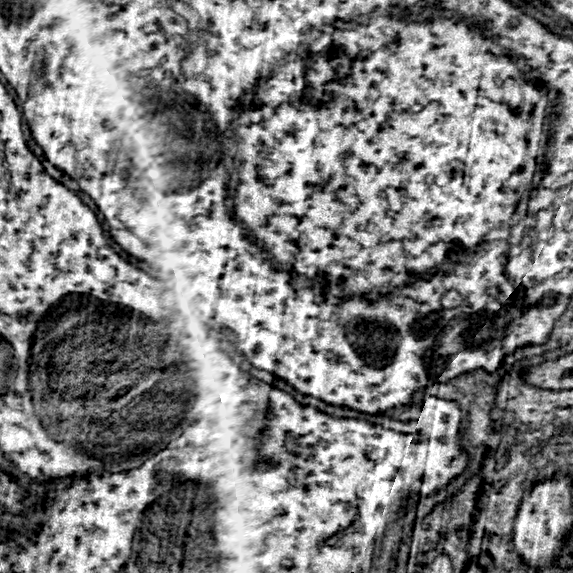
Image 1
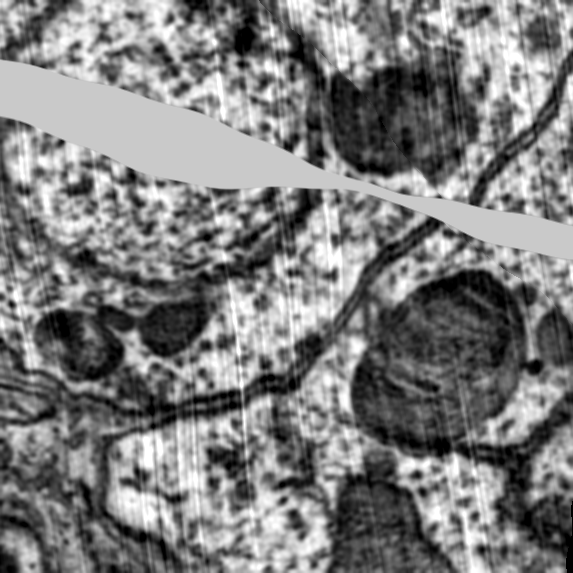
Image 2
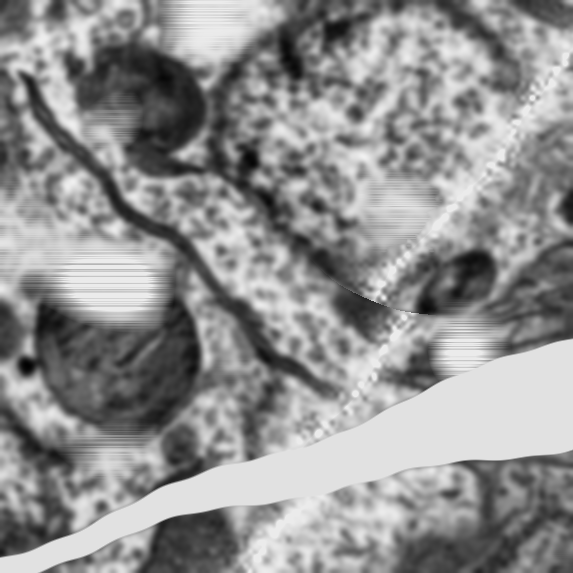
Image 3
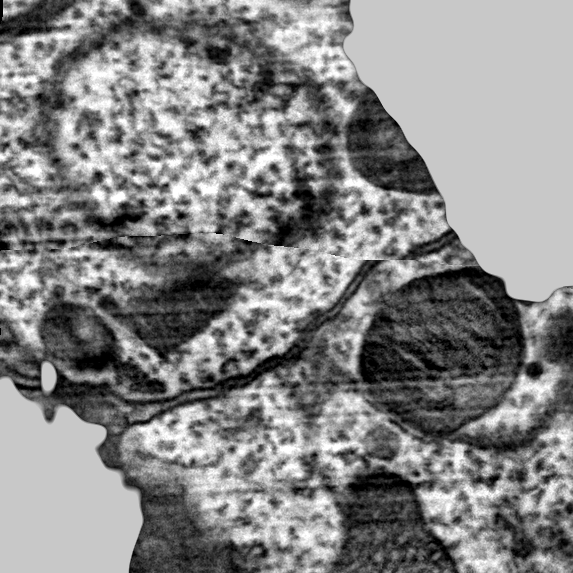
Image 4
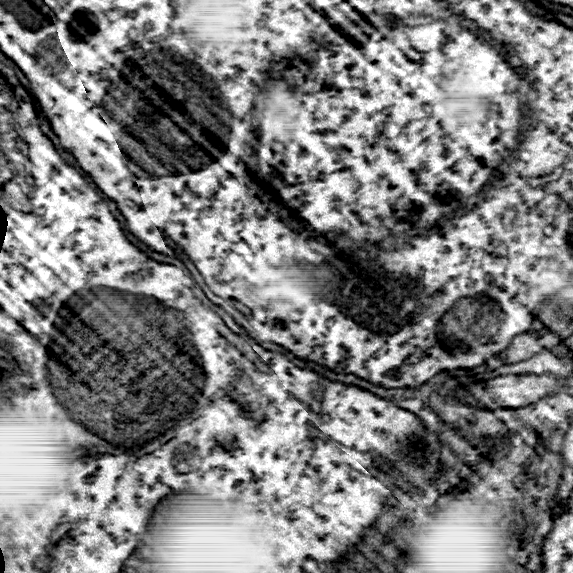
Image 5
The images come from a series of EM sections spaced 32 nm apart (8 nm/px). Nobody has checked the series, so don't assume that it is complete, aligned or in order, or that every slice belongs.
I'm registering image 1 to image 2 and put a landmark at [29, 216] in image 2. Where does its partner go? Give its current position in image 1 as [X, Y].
[509, 198]

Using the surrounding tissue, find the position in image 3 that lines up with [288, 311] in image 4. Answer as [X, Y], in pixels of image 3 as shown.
[272, 307]

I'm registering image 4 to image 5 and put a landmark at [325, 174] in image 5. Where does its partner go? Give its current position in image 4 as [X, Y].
[252, 189]

